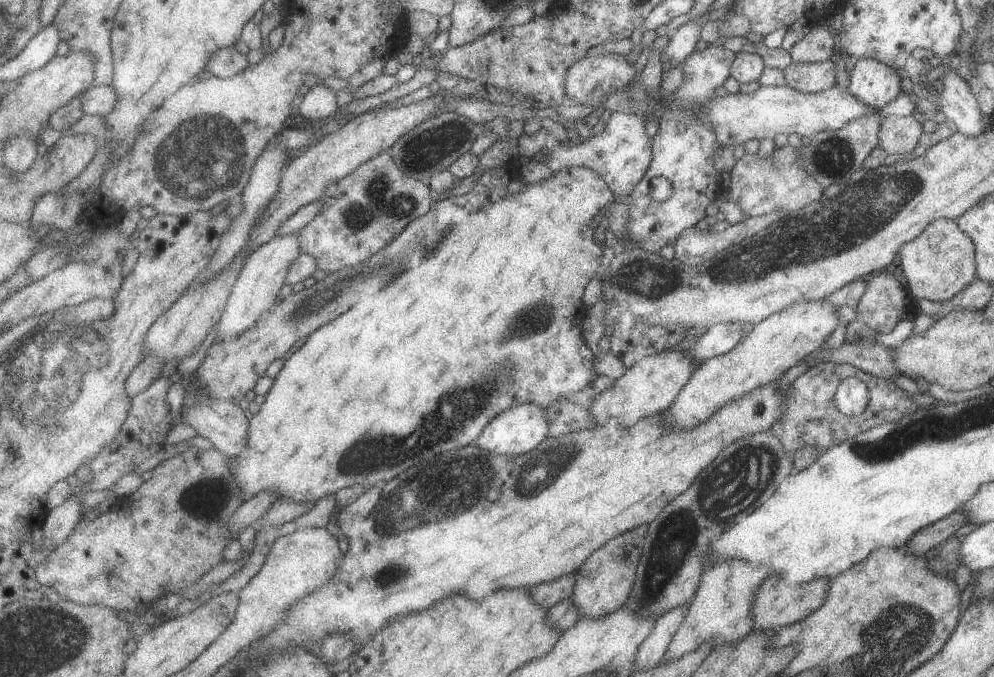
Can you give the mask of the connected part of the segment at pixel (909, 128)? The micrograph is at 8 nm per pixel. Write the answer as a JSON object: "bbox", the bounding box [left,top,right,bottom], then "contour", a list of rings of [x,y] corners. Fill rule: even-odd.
{"bbox":[878,115,922,155],"contour":[[[881,115],[878,147],[886,155],[908,154],[917,146],[922,135],[920,122],[912,115],[901,117],[899,115]]]}

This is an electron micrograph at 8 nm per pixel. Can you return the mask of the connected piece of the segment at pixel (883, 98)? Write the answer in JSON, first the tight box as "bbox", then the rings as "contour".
{"bbox":[848,59,900,113],"contour":[[[857,59],[848,73],[849,94],[863,106],[880,113],[880,109],[900,94],[900,72],[875,59]]]}

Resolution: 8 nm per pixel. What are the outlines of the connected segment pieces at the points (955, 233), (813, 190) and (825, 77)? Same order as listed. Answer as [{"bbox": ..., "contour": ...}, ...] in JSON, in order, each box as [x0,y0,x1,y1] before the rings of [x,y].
[{"bbox":[897,220,976,301],"contour":[[[933,220],[913,240],[901,244],[897,254],[907,288],[915,300],[948,301],[976,277],[974,244],[954,220]]]},{"bbox":[727,144,822,217],"contour":[[[786,144],[776,148],[767,158],[744,153],[729,172],[727,199],[739,206],[746,217],[758,217],[772,212],[793,212],[802,205],[817,200],[822,188],[799,164],[799,148]]]},{"bbox":[781,60,835,94],"contour":[[[833,60],[818,63],[791,63],[781,74],[785,84],[802,93],[815,94],[829,90],[835,84]]]}]

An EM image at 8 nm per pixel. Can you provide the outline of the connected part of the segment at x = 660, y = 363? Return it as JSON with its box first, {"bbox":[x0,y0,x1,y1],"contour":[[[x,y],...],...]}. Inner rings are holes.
{"bbox":[589,350,696,428],"contour":[[[665,350],[645,356],[641,361],[626,369],[609,388],[605,388],[599,396],[591,400],[589,414],[597,425],[605,424],[611,418],[619,418],[619,424],[623,428],[629,428],[643,416],[664,412],[675,400],[681,388],[685,386],[685,382],[691,378],[696,365],[683,350]]]}

